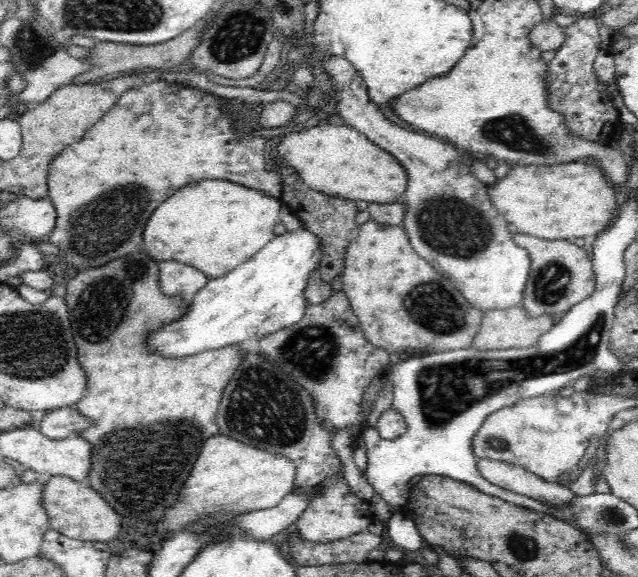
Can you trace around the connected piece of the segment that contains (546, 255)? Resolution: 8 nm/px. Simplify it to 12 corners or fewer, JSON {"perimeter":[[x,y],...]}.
{"perimeter":[[513,235],[530,253],[520,306],[561,317],[594,292],[589,246]]}

